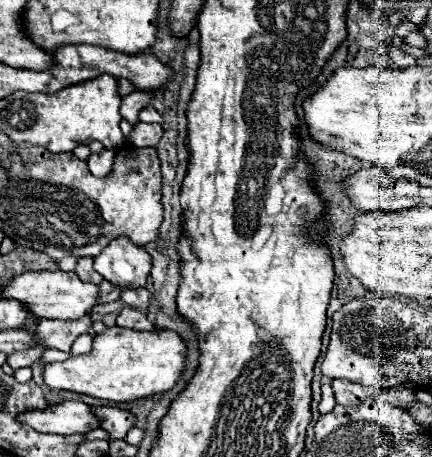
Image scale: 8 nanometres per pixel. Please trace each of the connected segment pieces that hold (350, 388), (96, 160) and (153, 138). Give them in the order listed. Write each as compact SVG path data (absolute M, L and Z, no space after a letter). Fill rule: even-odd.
M332 380L334 398L342 406L356 406L366 400L366 386L348 380Z
M104 148L102 152L98 154L90 154L88 158L88 168L94 176L108 176L112 172L112 166L114 166L114 150L108 150Z
M140 122L132 132L132 144L138 146L138 148L144 148L144 146L156 146L162 138L162 124L146 124L146 122Z

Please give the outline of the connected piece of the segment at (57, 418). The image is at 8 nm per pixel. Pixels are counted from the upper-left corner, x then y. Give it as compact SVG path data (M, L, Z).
M76 400L46 406L44 410L26 410L18 416L18 420L48 434L86 434L100 426L96 416L92 416L90 406Z

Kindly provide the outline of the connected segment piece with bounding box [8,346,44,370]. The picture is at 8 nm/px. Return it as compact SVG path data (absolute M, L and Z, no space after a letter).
M40 346L30 348L30 350L26 350L26 352L14 352L14 354L8 356L8 364L10 364L14 370L24 368L24 366L30 366L30 364L34 364L34 362L42 356L42 352L44 352L44 348L40 348Z

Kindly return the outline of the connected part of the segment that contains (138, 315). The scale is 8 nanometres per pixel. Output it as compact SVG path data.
M128 306L118 314L116 324L122 328L132 328L132 330L152 330L154 328L154 324L148 320L148 316L144 312L138 312Z

